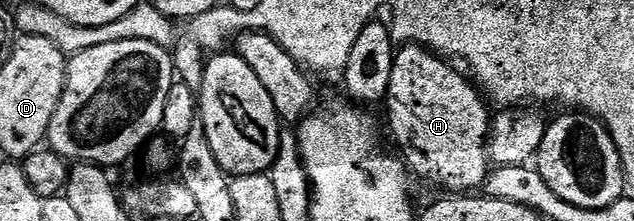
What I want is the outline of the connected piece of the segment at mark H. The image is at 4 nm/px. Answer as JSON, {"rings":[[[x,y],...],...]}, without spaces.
{"rings":[[[405,43],[396,50],[391,71],[391,87],[387,98],[389,117],[393,120],[393,129],[401,141],[413,148],[413,165],[421,173],[454,194],[477,191],[484,186],[485,178],[491,172],[489,160],[489,126],[491,112],[481,102],[482,94],[475,88],[474,82],[465,77],[437,77],[441,65],[432,52],[426,51],[416,43]]]}

